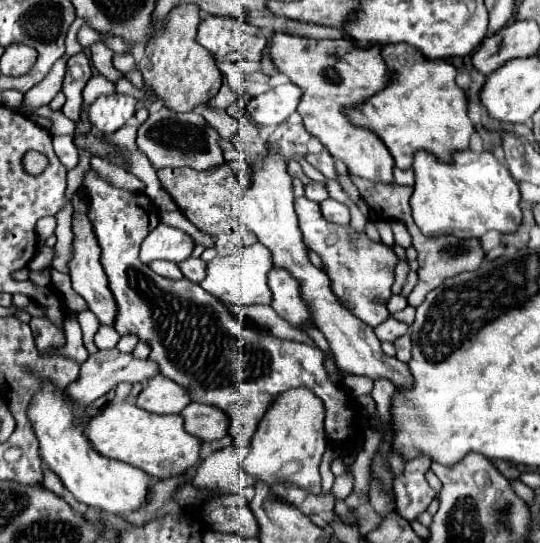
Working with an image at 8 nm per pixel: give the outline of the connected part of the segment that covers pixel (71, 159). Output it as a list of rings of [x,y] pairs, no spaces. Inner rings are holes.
[[[55,135],[53,137],[53,149],[59,157],[59,161],[67,167],[67,171],[75,169],[79,163],[79,153],[71,143],[71,135]]]

